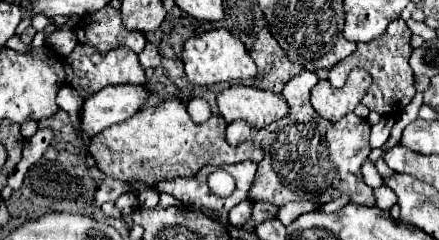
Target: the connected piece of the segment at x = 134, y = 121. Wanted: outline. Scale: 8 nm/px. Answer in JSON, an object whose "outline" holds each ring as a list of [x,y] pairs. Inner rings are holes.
{"outline":[[[166,100],[158,106],[148,106],[134,114],[120,126],[110,126],[100,134],[92,136],[88,152],[92,154],[96,166],[114,180],[138,180],[154,184],[158,180],[170,180],[176,176],[194,176],[206,164],[236,164],[244,160],[260,162],[260,144],[248,140],[238,148],[225,140],[227,123],[222,116],[212,114],[204,124],[192,122],[186,106],[180,100]]]}

